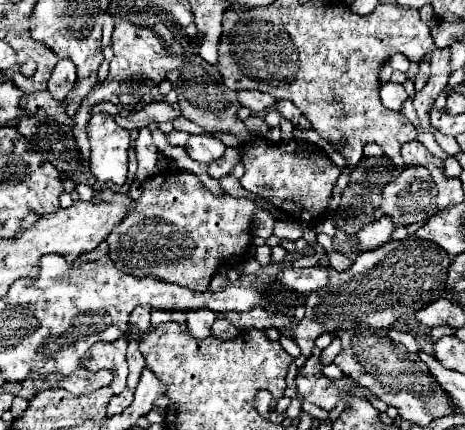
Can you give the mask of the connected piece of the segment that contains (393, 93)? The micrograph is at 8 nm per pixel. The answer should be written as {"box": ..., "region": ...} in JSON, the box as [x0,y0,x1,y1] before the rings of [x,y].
{"box":[380,83,408,113],"region":[[[384,83],[380,89],[380,99],[386,109],[400,113],[402,103],[408,99],[408,93],[406,93],[404,85],[400,85],[400,83]]]}

